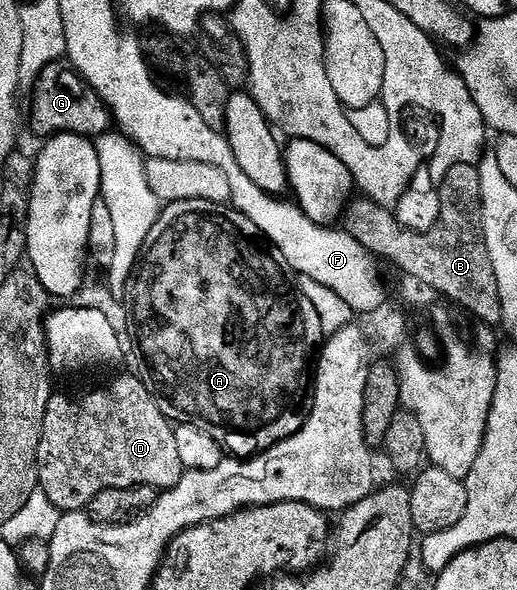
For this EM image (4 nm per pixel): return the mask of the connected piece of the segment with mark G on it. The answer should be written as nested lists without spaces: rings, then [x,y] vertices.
[[[51,65],[46,67],[33,80],[34,112],[29,112],[31,123],[43,137],[59,134],[76,134],[85,137],[97,137],[109,132],[112,127],[110,108],[98,94],[86,84],[86,80],[69,66]]]

